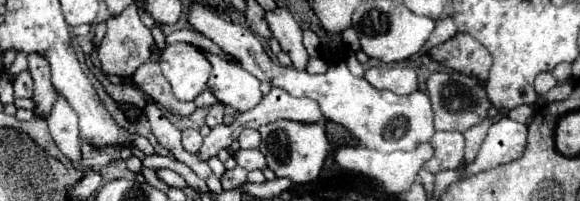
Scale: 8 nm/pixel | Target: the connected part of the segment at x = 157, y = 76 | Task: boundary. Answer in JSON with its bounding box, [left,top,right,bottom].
[131,62,195,116]

